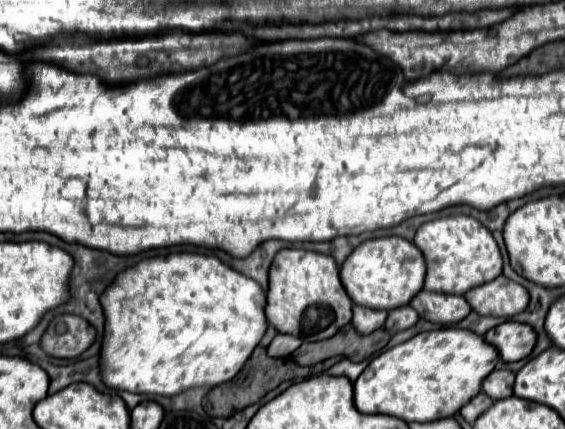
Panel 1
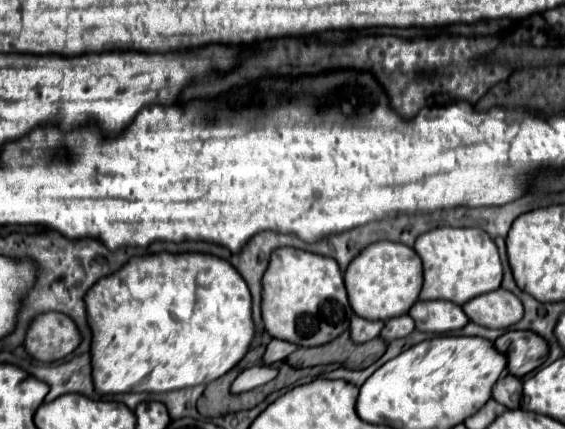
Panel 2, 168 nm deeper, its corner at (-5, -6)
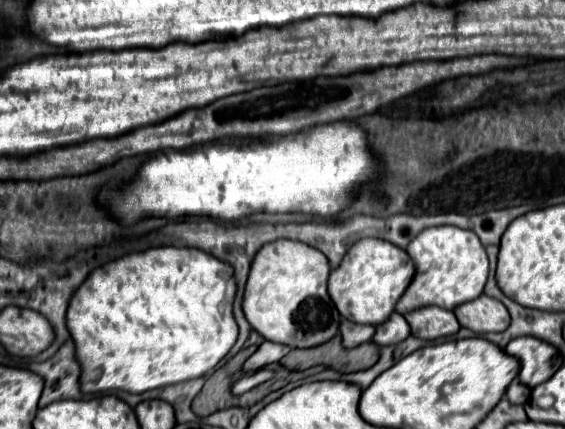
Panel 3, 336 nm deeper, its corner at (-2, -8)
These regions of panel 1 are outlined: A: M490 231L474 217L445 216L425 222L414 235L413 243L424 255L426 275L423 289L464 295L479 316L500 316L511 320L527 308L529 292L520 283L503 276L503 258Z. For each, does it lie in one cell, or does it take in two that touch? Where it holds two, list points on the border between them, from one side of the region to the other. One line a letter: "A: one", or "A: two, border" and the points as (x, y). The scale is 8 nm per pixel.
A: two, border (501, 275), (472, 287), (463, 294)

